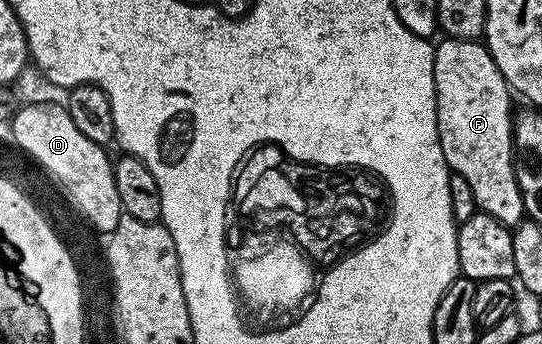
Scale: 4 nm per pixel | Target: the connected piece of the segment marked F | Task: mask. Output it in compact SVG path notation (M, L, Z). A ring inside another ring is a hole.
M443 38L434 48L434 80L436 81L436 113L440 145L446 165L453 174L464 177L476 197L478 211L496 217L505 227L518 226L524 218L522 194L514 176L514 117L510 111L512 92L506 78L500 73L490 51L473 39Z

